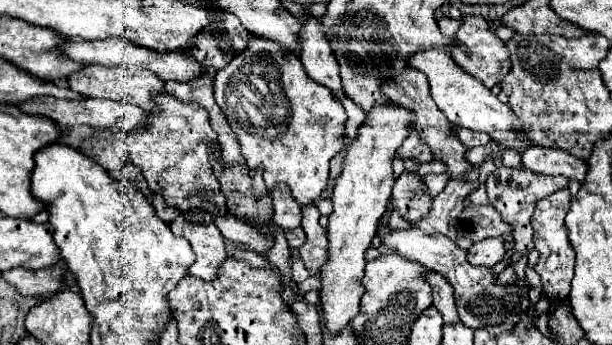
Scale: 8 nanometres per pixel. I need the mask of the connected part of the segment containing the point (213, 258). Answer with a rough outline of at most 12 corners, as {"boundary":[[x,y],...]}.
{"boundary":[[169,222],[173,234],[193,244],[197,258],[189,274],[215,280],[227,258],[225,238],[215,224],[189,222]]}

